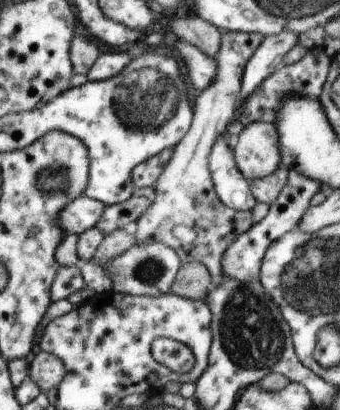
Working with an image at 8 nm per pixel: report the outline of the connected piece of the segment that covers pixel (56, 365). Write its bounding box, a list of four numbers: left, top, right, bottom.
[29,351,68,392]

